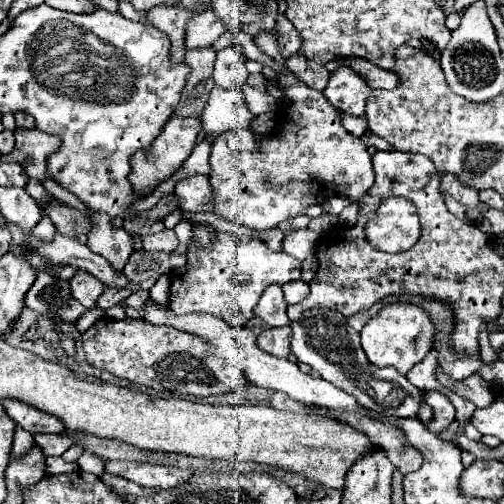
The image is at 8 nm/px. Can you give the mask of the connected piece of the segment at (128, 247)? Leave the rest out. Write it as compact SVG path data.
M90 213L92 217L92 231L88 239L88 247L94 249L94 253L102 253L114 269L122 269L130 257L132 249L132 237L124 229L112 229L110 217L102 217L100 213Z

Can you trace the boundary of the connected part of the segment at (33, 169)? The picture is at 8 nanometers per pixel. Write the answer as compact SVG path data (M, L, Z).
M14 129L14 137L16 137L16 149L18 151L14 151L10 155L4 155L2 161L16 161L16 163L20 163L20 161L30 159L28 175L34 177L34 179L44 179L46 177L46 157L58 149L58 145L60 145L58 137L46 135L40 129Z

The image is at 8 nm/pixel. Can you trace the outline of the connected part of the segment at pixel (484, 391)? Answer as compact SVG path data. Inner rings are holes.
M440 369L436 371L436 377L444 387L448 387L456 395L472 401L476 407L488 407L496 399L496 393L494 393L492 385L488 381L484 381L482 377L468 377L462 383L456 383L456 381L450 381Z

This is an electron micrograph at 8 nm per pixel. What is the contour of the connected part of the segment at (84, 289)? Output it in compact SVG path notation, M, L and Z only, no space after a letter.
M78 269L76 275L70 279L70 289L72 289L72 295L88 309L94 307L96 299L102 295L104 291L104 285L90 273L86 273L84 269Z

